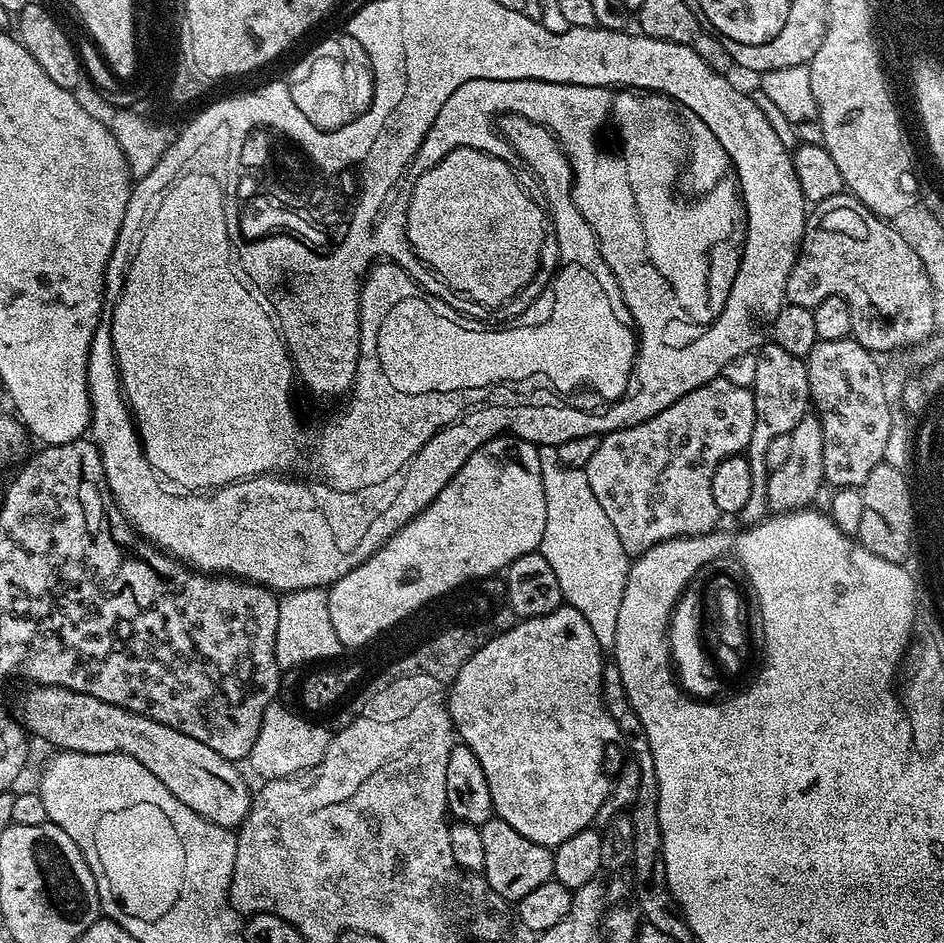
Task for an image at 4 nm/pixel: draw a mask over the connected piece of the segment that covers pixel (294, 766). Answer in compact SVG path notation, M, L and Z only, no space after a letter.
M274 702L266 710L262 726L258 730L258 738L254 738L254 746L246 757L247 763L252 763L253 770L264 780L277 780L283 776L305 772L314 767L328 749L330 732L320 724L311 724L307 715L299 716L280 703Z

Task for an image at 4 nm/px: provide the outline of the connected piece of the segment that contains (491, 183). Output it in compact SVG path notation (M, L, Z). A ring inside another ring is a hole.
M458 148L446 154L432 169L415 177L416 185L412 188L412 197L408 200L408 212L406 211L407 243L413 248L450 287L456 292L461 292L468 300L481 304L481 309L496 310L504 306L512 296L517 295L536 274L536 269L541 267L540 251L544 248L544 228L546 232L546 212L540 208L524 193L518 177L512 173L512 168L507 159L500 159L490 153L480 152L478 149Z

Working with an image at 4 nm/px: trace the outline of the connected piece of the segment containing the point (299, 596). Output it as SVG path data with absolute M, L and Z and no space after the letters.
M303 588L289 592L280 600L276 631L276 661L281 670L308 664L311 660L332 660L342 652L342 645L330 622L328 594L323 588Z

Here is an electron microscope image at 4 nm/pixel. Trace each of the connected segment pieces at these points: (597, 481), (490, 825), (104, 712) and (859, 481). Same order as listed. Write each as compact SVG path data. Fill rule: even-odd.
M717 378L710 381L709 384L703 384L698 390L690 390L690 394L678 398L678 402L666 406L666 410L662 410L657 416L646 422L638 422L629 428L609 432L600 437L600 445L594 452L594 456L590 458L587 467L584 468L584 473L590 482L590 490L594 490L594 498L598 498L602 510L606 510L606 518L610 518L614 530L618 530L618 542L622 542L629 557L641 556L648 548L672 540L675 536L700 536L703 532L713 531L717 527L716 519L721 513L718 506L714 506L714 470L718 470L718 466L726 458L741 455L747 449L750 434L754 430L754 422L756 421L751 387L744 385L743 388L742 385L735 384L732 380L724 379Z
M499 818L488 820L479 825L479 829L482 834L482 847L486 849L486 862L482 874L503 900L509 902L520 900L526 894L530 894L530 890L542 886L542 882L553 879L553 849L538 842L530 842L530 838L522 838L522 834L514 830L514 826Z
M53 684L29 687L24 696L22 724L33 737L53 744L53 749L82 754L108 754L124 752L142 762L170 794L178 798L203 820L209 820L229 830L239 829L248 817L253 793L240 777L233 761L222 758L206 742L190 738L162 722L154 722L149 716L134 714L122 706L102 702L85 692L59 688Z
M855 338L847 340L817 340L806 357L810 369L808 391L814 401L815 411L820 417L824 445L822 466L824 479L836 488L863 486L870 470L884 459L884 405L879 385L882 383L882 368L876 365L877 357L861 346Z

